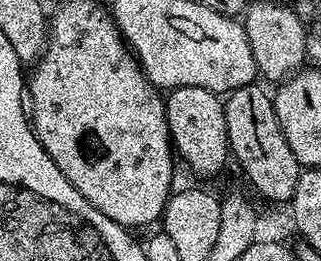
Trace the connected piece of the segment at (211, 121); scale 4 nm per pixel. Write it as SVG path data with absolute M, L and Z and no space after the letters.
M184 86L173 89L165 102L170 142L181 163L183 160L198 176L216 175L222 168L222 156L231 155L223 97L200 86Z

